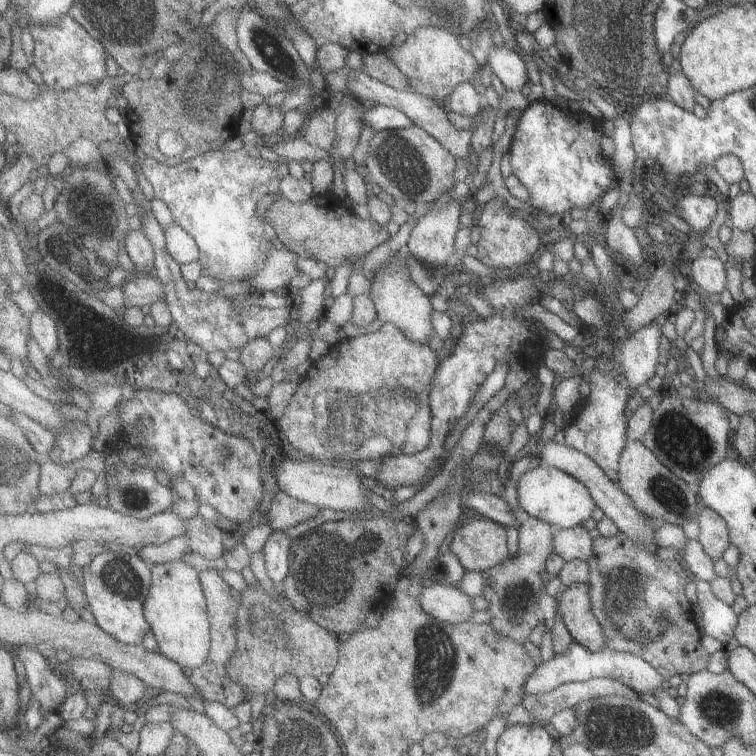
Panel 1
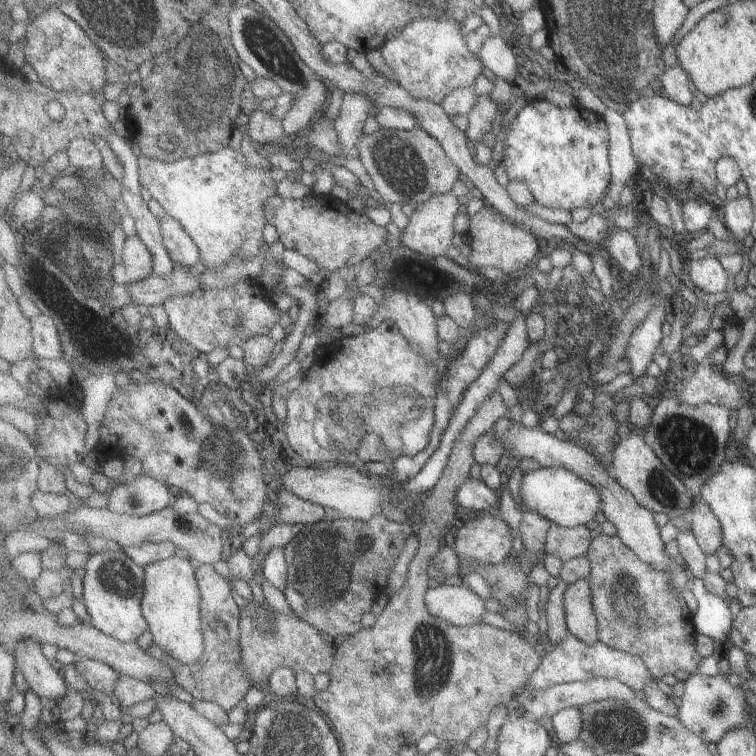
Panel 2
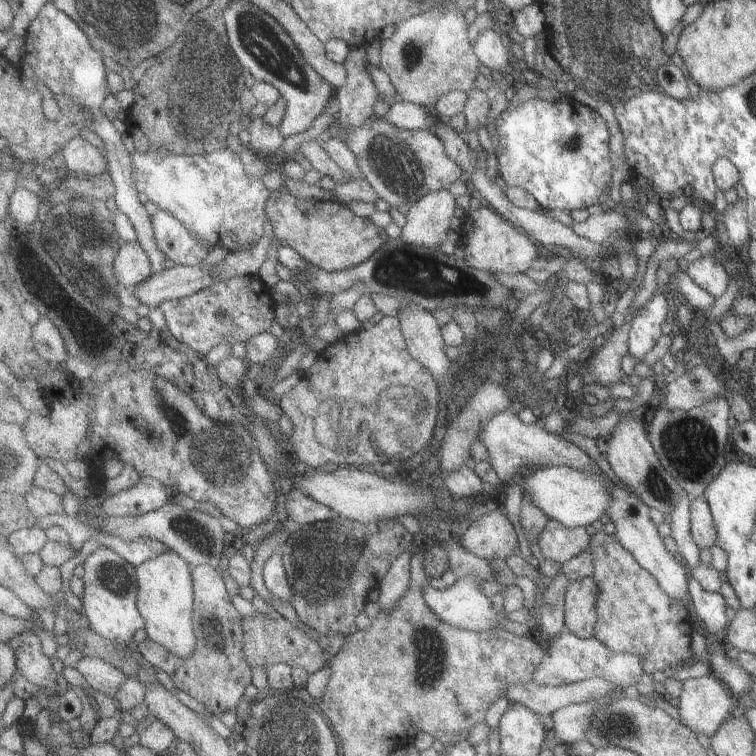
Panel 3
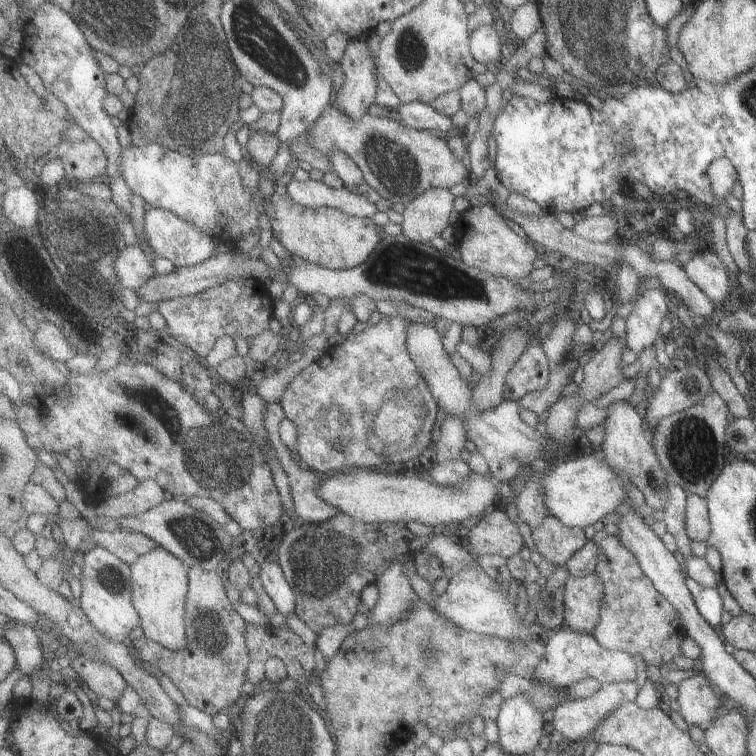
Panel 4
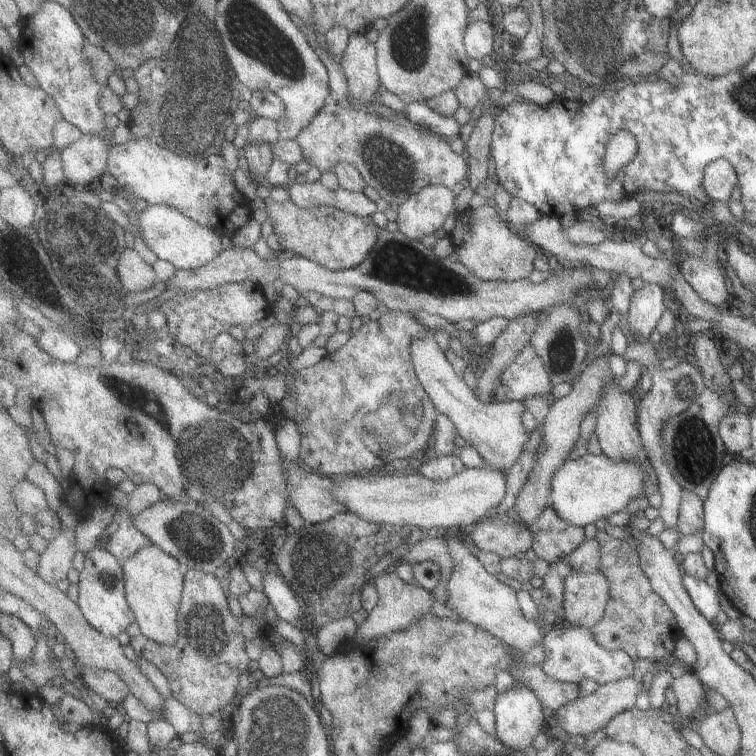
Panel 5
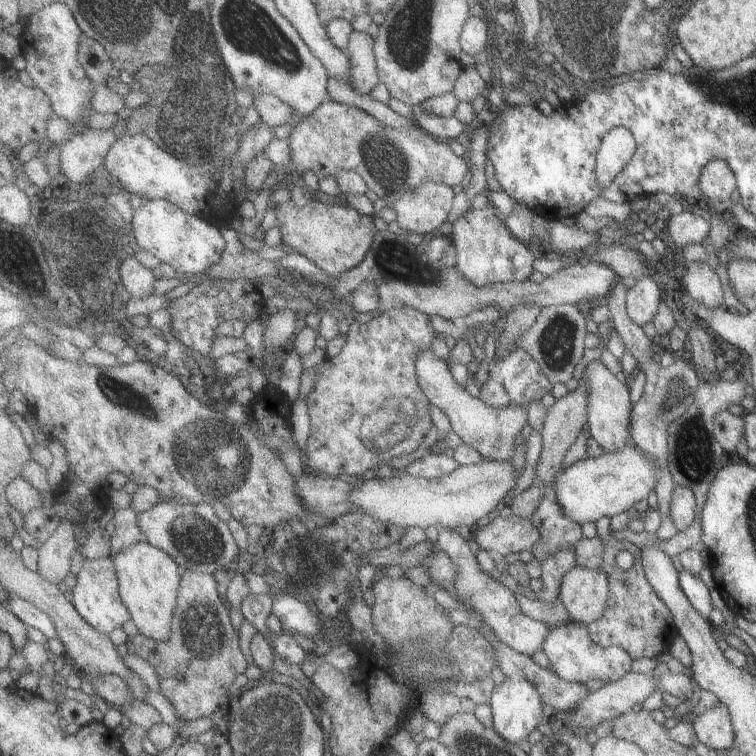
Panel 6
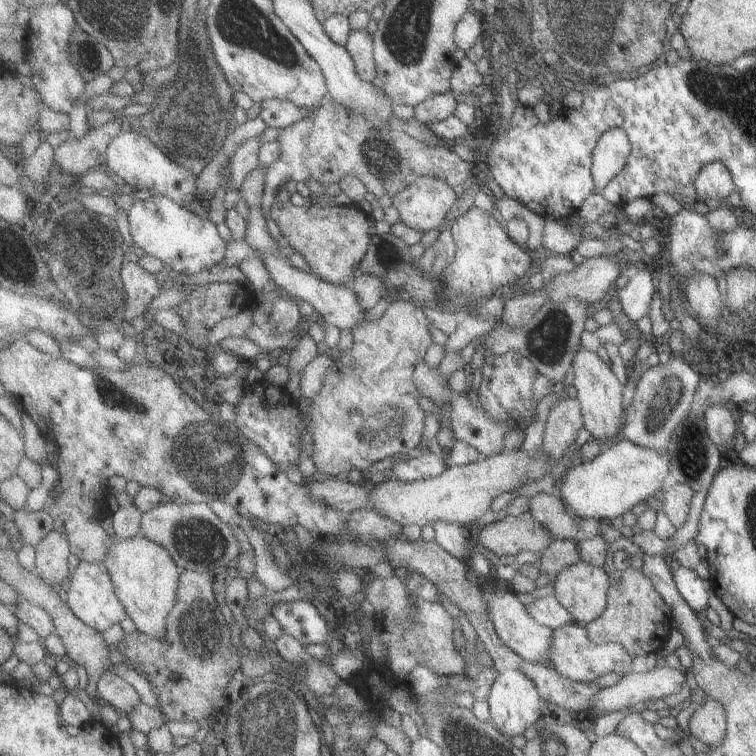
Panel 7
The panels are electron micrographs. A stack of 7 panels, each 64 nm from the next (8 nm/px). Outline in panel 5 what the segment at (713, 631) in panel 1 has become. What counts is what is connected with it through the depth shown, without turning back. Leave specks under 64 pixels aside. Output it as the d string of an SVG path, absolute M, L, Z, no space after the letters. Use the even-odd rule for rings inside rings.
M683 574L683 586L687 588L687 594L695 602L695 608L703 614L703 618L713 622L721 610L721 604L719 604L721 594L713 590L705 580L695 578L691 574Z

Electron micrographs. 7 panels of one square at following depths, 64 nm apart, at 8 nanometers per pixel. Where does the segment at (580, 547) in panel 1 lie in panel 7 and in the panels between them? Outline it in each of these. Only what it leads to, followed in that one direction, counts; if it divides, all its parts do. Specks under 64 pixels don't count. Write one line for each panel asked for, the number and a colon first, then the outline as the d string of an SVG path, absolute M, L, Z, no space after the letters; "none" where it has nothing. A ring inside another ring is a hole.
2: M551 524L545 536L545 556L555 556L563 562L569 562L577 556L589 556L591 544L595 540L595 532L591 532L587 526L579 528L563 528L559 524Z
3: M549 520L547 526L537 536L541 556L545 560L555 560L561 566L589 548L591 536L587 528L567 528L557 520Z
4: M547 514L545 520L533 528L533 546L543 560L555 566L567 564L567 560L587 544L587 534L583 528L565 526L555 514Z
5: M549 500L543 514L535 524L531 526L535 532L535 544L533 552L539 560L553 562L561 556L573 556L577 546L587 540L585 528L573 526L565 518L559 516L557 508L551 506L553 502Z
6: M553 492L541 496L533 514L533 522L543 534L543 540L533 548L533 554L539 562L565 546L577 546L585 538L581 524L573 522L573 518L565 514Z
7: M537 492L533 498L529 498L529 512L545 524L545 528L553 534L553 540L563 540L563 538L575 538L579 536L579 526L581 520L571 518L561 504L559 494L545 494Z

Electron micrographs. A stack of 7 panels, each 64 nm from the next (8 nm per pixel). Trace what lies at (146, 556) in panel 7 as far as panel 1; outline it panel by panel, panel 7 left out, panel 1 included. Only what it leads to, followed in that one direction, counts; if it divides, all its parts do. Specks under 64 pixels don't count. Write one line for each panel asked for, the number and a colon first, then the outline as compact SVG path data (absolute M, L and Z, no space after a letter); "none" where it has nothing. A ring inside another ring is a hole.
1: M169 560L151 566L151 588L145 596L145 616L165 658L179 666L197 668L211 652L211 626L207 616L207 596L199 572L183 560Z
2: M175 552L169 558L143 566L143 618L147 618L149 634L153 642L165 648L173 658L181 662L197 662L203 654L203 628L201 628L201 596L195 578L195 564Z
3: M165 550L153 558L147 558L139 566L135 566L137 580L137 604L139 614L145 620L147 638L157 646L169 650L169 654L189 656L195 650L195 634L193 634L193 580L189 566L177 552Z
4: M153 548L127 566L131 574L131 602L133 608L139 612L145 638L169 650L183 648L187 644L187 628L183 614L191 568L163 548Z
5: M153 544L139 548L139 552L119 560L119 564L123 568L127 604L135 614L135 624L139 626L141 636L155 640L159 644L175 644L179 636L177 624L179 604L183 602L183 582L189 568Z
6: M137 540L129 546L123 546L119 552L111 554L113 570L117 574L119 596L139 630L139 634L151 640L169 640L171 638L171 620L175 620L175 604L179 604L179 588L183 584L183 566L175 562L163 548L157 548L145 540Z

